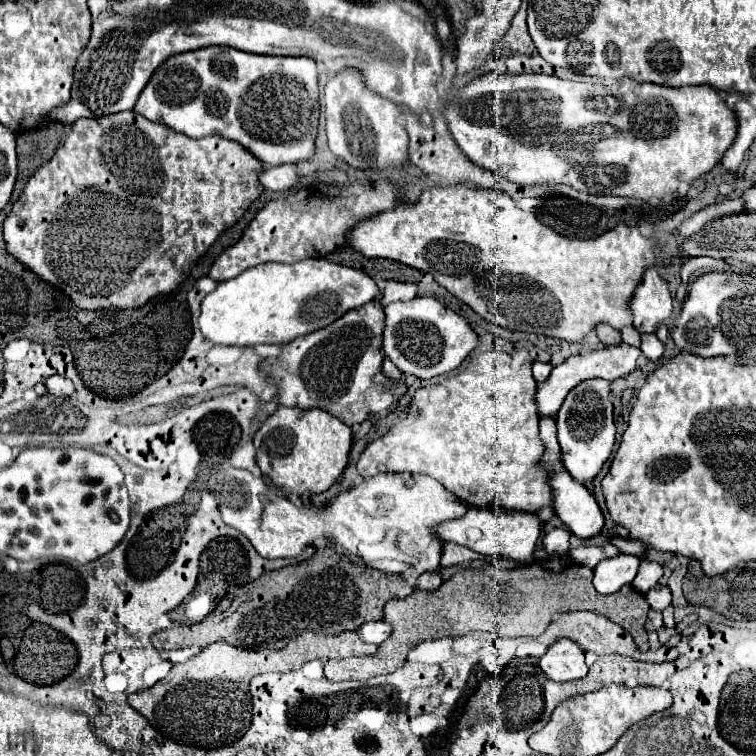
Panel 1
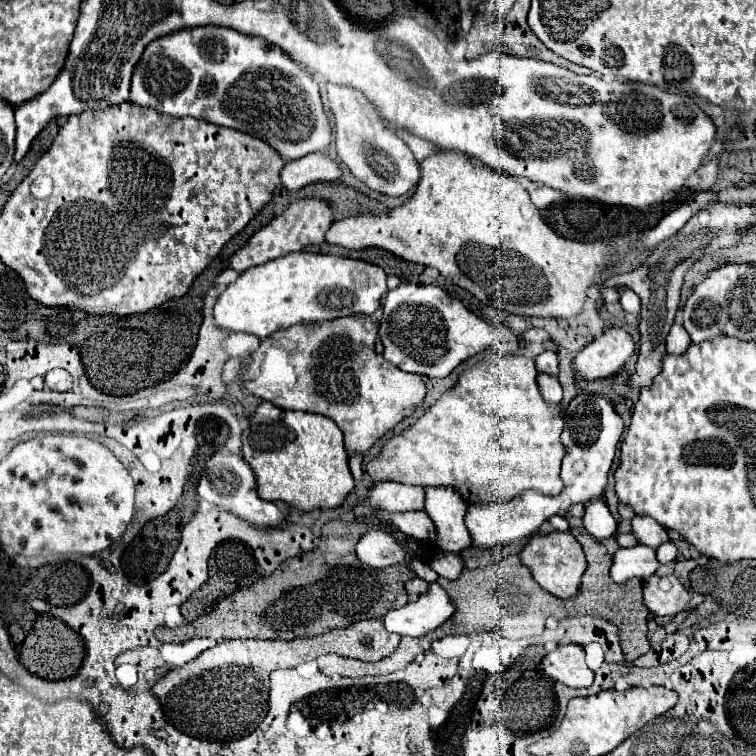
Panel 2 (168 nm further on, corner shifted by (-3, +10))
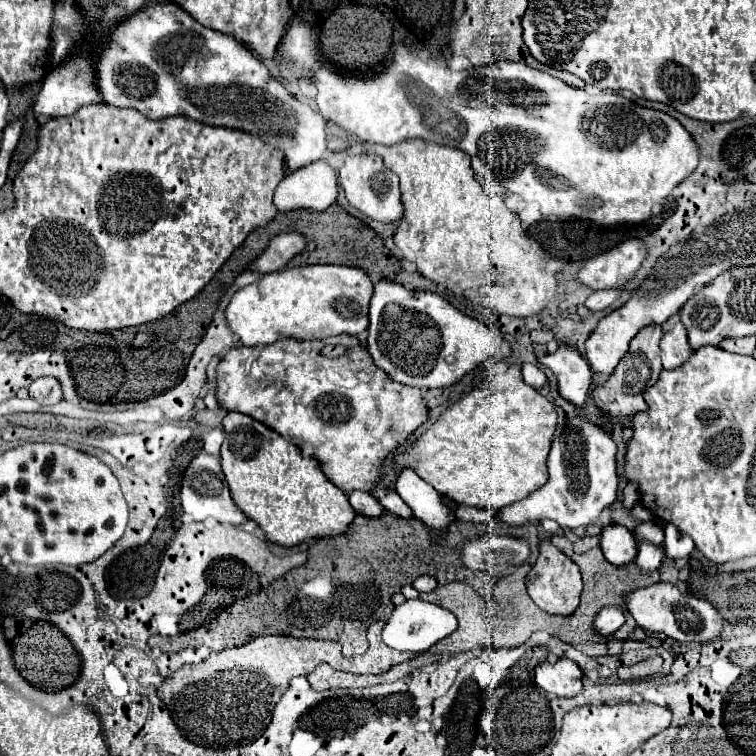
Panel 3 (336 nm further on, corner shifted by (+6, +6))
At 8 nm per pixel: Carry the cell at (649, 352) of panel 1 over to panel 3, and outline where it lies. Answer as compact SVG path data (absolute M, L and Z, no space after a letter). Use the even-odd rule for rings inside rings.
M676 323L672 329L664 333L660 341L660 351L662 351L664 369L676 369L686 361L686 357L690 357L692 347L688 345L686 329L682 323Z

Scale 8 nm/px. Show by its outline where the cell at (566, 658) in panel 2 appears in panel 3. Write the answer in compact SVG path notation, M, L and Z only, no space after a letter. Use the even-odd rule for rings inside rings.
M558 659L556 663L540 663L534 669L536 683L556 697L574 697L582 691L582 671L570 659Z

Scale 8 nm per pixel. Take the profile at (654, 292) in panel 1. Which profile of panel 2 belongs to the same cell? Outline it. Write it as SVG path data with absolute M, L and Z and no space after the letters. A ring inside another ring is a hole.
M621 289L619 291L619 303L621 303L621 307L627 311L627 313L633 313L633 315L639 315L639 307L641 307L641 303L639 303L639 297L631 291L631 289Z

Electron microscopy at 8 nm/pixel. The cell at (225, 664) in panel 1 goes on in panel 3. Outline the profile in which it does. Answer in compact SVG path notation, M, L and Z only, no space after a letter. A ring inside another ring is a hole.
M376 621L368 629L368 651L360 657L346 659L340 651L338 643L324 641L324 639L296 639L290 635L268 635L258 637L242 647L228 647L218 653L212 653L208 659L196 663L196 665L184 665L176 673L172 673L160 687L158 697L168 707L176 727L180 727L188 741L198 741L198 745L210 745L210 749L228 749L236 745L248 745L256 741L264 725L260 721L252 721L250 717L256 715L260 709L260 703L266 703L268 699L280 699L280 695L286 691L288 683L296 675L308 675L320 661L330 663L334 669L350 671L350 673L384 673L390 667L412 659L416 653L398 653L396 649L390 649L380 633L384 629L384 621ZM232 699L232 701L230 701ZM212 707L212 713L206 711ZM254 725L254 737L250 735L250 729Z

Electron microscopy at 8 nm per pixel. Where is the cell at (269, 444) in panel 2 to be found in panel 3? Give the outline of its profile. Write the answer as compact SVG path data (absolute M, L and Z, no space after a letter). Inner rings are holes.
M230 411L222 419L222 425L226 429L222 471L232 497L236 505L264 529L268 541L292 547L312 537L332 537L346 531L356 511L342 489L322 473L316 457L304 455L294 441L274 433L274 429L254 421L250 415Z

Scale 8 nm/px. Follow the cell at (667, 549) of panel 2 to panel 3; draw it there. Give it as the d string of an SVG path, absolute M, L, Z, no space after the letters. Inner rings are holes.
M658 521L664 527L664 543L662 549L666 549L666 559L678 559L678 557L688 557L694 551L694 543L690 541L690 537L682 535L674 525Z

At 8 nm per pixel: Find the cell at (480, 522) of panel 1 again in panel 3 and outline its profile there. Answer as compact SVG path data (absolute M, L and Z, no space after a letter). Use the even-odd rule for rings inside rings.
M584 415L566 419L564 431L552 441L548 471L550 479L544 487L536 489L522 501L498 509L496 521L506 527L522 527L526 523L554 519L560 527L574 529L592 523L604 507L618 499L616 489L620 477L616 475L616 445L604 427L592 423Z

